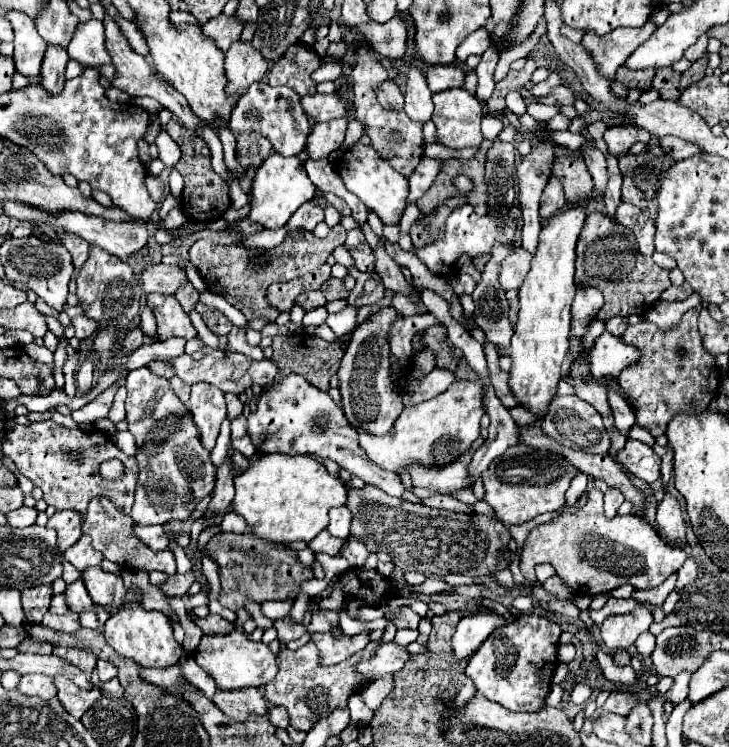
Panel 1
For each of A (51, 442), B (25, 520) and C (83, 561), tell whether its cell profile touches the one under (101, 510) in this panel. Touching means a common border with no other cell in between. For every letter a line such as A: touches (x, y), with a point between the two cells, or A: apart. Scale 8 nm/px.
A: touches (110, 501)
B: apart
C: touches (92, 545)

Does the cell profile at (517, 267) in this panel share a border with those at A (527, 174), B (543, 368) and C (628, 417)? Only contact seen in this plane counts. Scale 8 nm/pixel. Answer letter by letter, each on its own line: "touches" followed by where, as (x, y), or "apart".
A: touches (524, 248)
B: touches (527, 273)
C: apart

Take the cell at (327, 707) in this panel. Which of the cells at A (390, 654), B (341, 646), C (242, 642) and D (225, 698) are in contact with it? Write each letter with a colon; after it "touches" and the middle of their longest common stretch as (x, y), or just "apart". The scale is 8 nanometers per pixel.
A: touches (366, 660)
B: touches (335, 663)
C: touches (276, 672)
D: touches (265, 699)

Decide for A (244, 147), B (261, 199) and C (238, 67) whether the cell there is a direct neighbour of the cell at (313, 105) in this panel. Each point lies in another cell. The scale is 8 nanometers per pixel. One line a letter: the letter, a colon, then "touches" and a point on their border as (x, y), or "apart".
A: apart
B: apart
C: apart

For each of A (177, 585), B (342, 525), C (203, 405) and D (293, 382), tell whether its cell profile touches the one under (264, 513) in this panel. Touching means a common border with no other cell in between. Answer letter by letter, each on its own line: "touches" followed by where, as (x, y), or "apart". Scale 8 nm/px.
A: apart
B: touches (328, 513)
C: apart
D: touches (284, 454)

